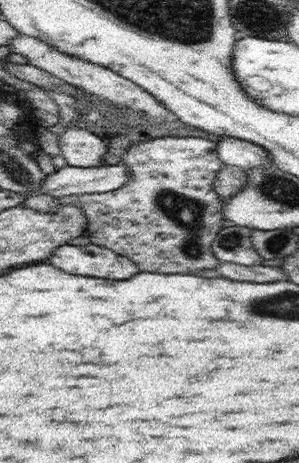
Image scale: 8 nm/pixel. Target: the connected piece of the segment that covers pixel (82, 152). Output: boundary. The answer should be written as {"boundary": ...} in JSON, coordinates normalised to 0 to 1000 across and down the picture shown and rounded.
{"boundary":[[[261,272],[221,274],[197,287],[204,335],[251,361],[331,359],[358,326],[358,302]]]}

